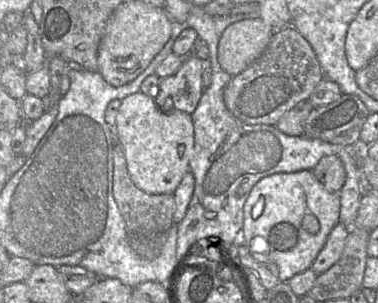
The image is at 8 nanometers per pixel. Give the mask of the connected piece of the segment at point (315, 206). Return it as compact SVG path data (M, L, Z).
M312 170L275 173L260 179L243 207L243 243L252 257L267 264L281 282L311 268L327 238L339 223L339 192L329 192Z

